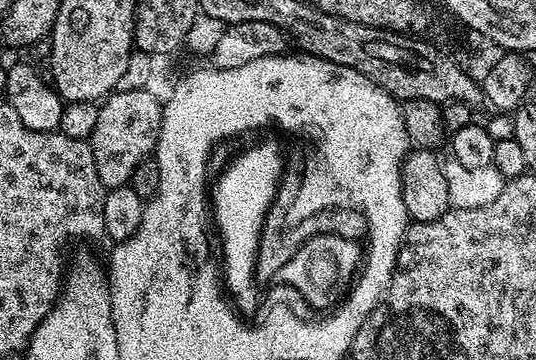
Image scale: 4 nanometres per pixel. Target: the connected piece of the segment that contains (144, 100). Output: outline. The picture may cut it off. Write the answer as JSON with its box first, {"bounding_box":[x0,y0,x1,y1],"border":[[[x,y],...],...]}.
{"bounding_box":[88,89,163,190],"border":[[[140,89],[139,91],[114,91],[104,98],[99,105],[99,119],[95,123],[95,131],[88,142],[95,155],[95,171],[99,171],[99,179],[106,190],[129,185],[132,173],[157,148],[157,136],[161,130],[161,111],[163,105],[153,91]]]}

